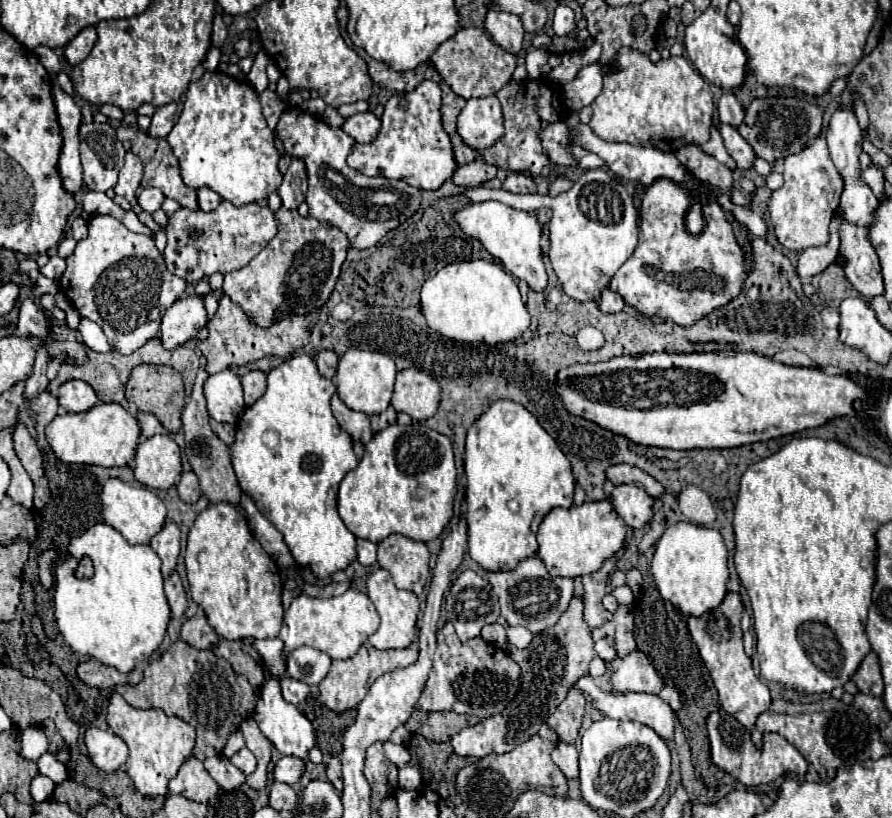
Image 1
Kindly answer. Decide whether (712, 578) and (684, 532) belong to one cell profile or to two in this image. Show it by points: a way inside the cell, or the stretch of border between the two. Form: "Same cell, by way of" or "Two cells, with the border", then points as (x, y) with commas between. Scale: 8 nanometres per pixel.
Same cell, by way of (708, 552)

